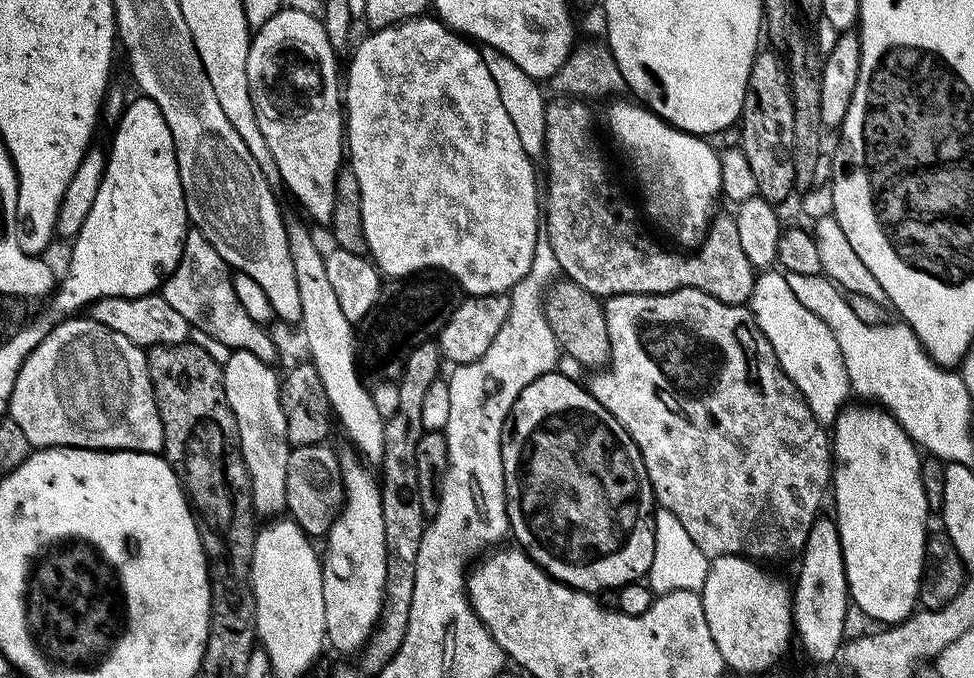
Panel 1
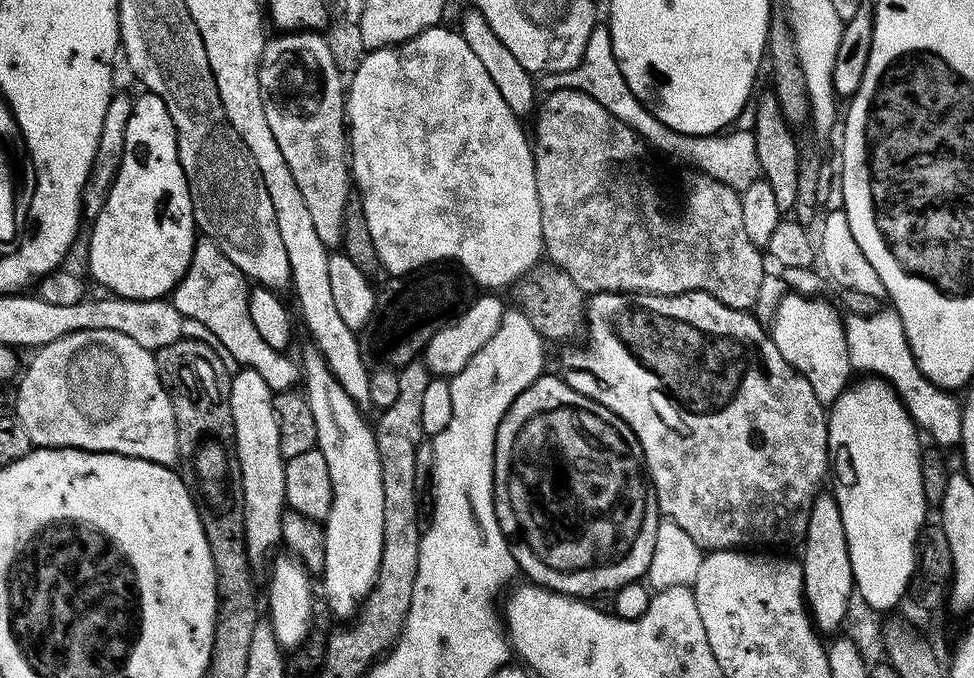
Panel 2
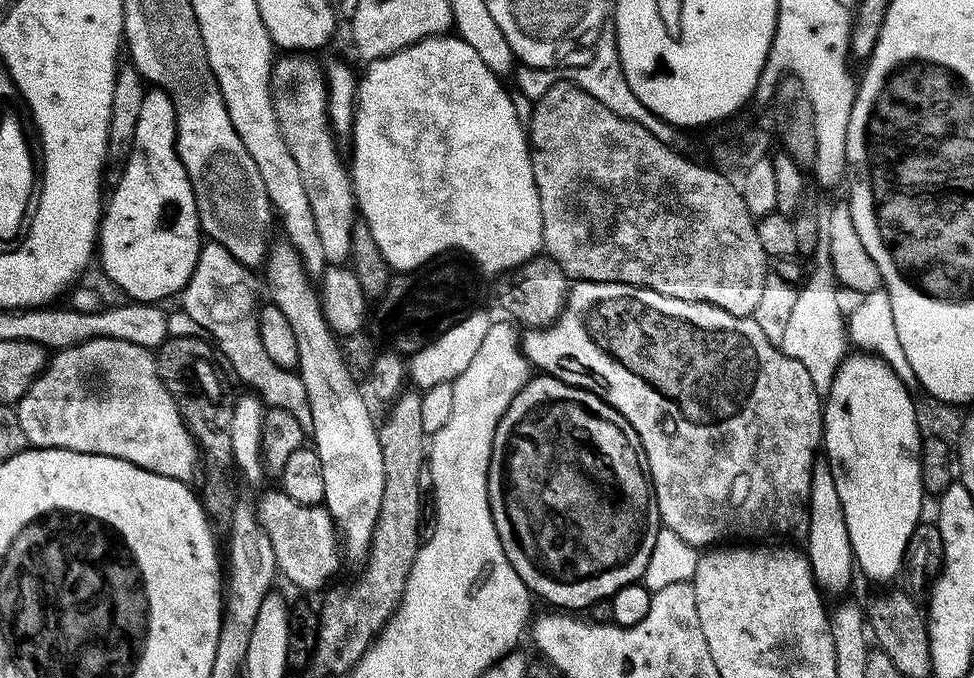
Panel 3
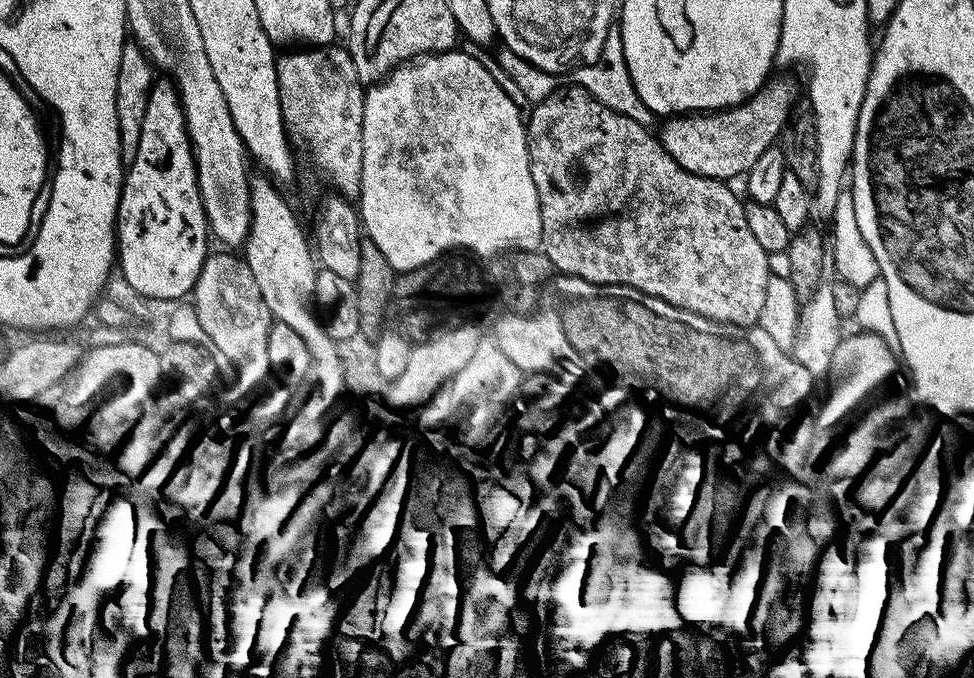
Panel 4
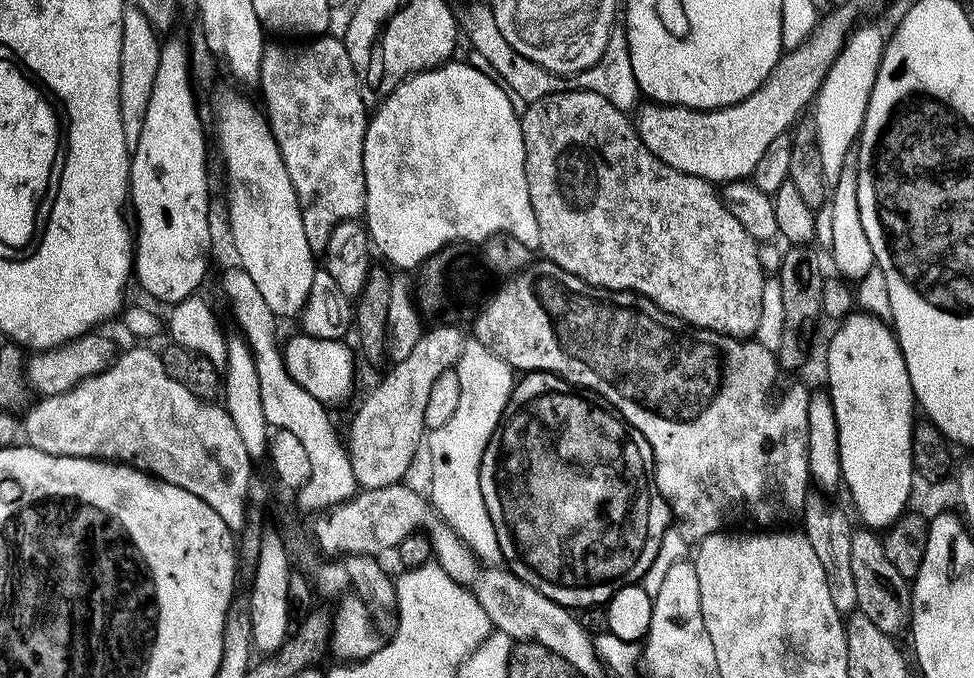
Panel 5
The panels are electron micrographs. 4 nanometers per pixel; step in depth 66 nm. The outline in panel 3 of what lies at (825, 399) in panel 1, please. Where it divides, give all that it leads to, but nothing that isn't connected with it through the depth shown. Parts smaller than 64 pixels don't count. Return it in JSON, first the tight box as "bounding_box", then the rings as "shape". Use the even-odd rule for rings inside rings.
{"bounding_box":[779,230,850,394],"shape":[[[822,230],[818,234],[817,250],[812,253],[810,263],[816,269],[812,277],[797,291],[797,302],[791,311],[786,332],[779,347],[794,362],[802,362],[802,367],[810,373],[814,386],[822,394],[826,394],[834,382],[836,371],[850,348],[846,317],[838,310],[835,290],[838,287],[836,276],[832,272],[830,262],[830,234]]]}

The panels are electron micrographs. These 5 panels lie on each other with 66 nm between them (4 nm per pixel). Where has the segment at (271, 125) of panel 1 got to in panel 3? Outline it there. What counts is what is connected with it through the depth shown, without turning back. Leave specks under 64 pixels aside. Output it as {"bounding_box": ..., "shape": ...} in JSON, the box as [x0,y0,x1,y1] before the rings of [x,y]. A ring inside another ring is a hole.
{"bounding_box":[272,50,358,265],"shape":[[[296,50],[284,54],[272,66],[272,105],[274,114],[280,123],[280,133],[298,166],[302,186],[306,186],[306,198],[310,198],[310,211],[314,214],[314,223],[318,230],[318,239],[322,242],[329,265],[343,265],[351,254],[351,230],[358,219],[356,194],[352,190],[352,177],[349,169],[340,161],[340,152],[336,149],[338,143],[332,125],[328,123],[328,81],[322,71],[322,64],[315,60],[315,55],[305,54]]]}

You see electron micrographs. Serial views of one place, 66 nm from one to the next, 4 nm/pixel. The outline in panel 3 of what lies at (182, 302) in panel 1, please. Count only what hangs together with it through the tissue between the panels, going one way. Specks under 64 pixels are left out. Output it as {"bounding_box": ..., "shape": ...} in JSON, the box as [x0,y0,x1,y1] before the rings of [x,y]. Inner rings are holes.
{"bounding_box":[182,243,312,430],"shape":[[[205,243],[194,266],[194,274],[182,293],[182,311],[190,314],[201,330],[209,332],[207,335],[214,341],[219,355],[232,363],[237,378],[249,384],[247,387],[258,394],[265,405],[285,408],[296,416],[305,430],[311,429],[312,415],[302,378],[293,369],[278,367],[262,346],[257,320],[256,280],[252,272],[253,269],[240,264],[230,250],[219,244]]]}

